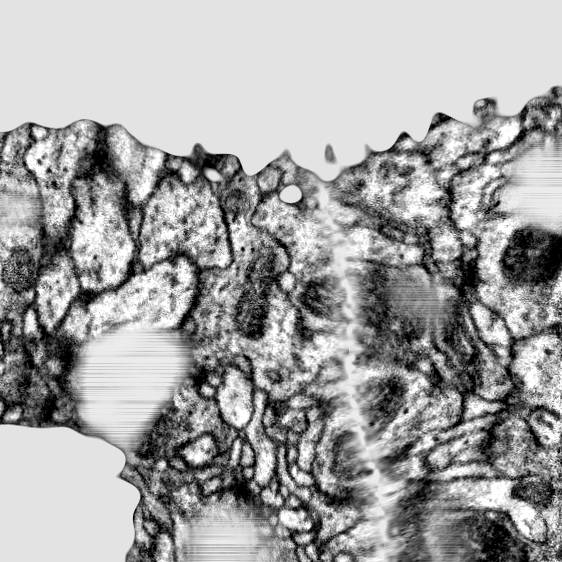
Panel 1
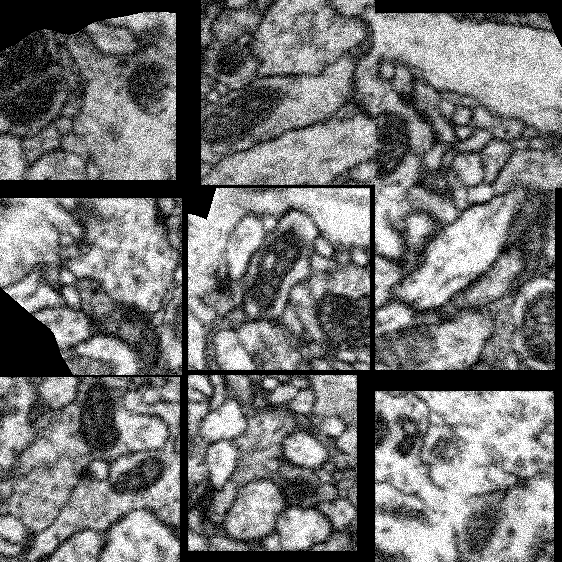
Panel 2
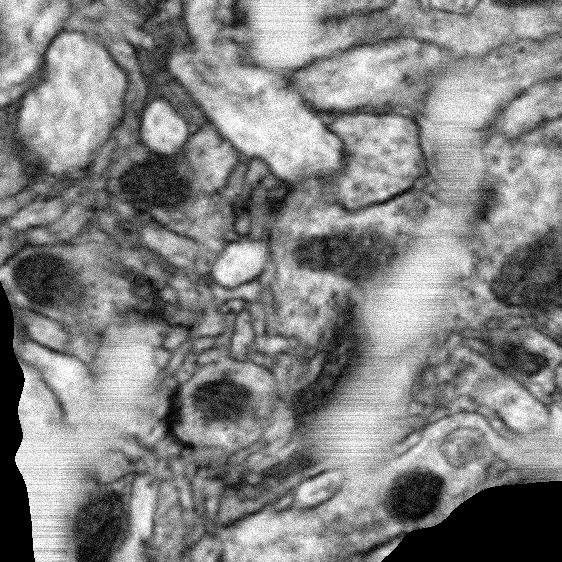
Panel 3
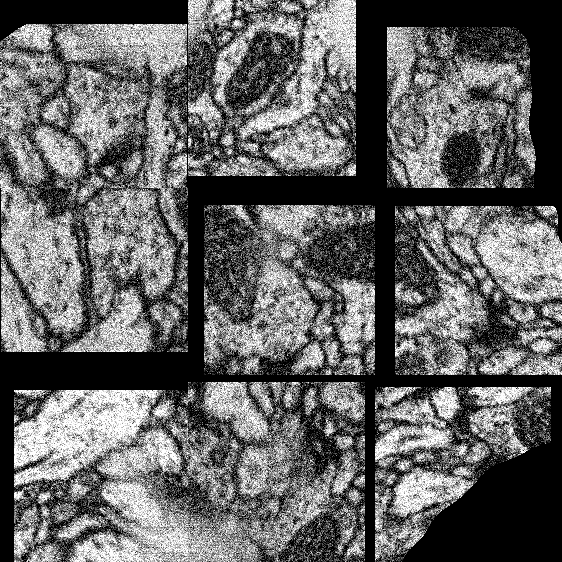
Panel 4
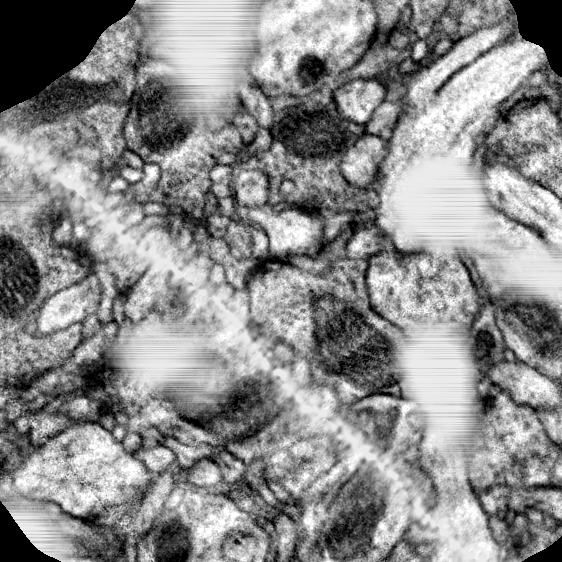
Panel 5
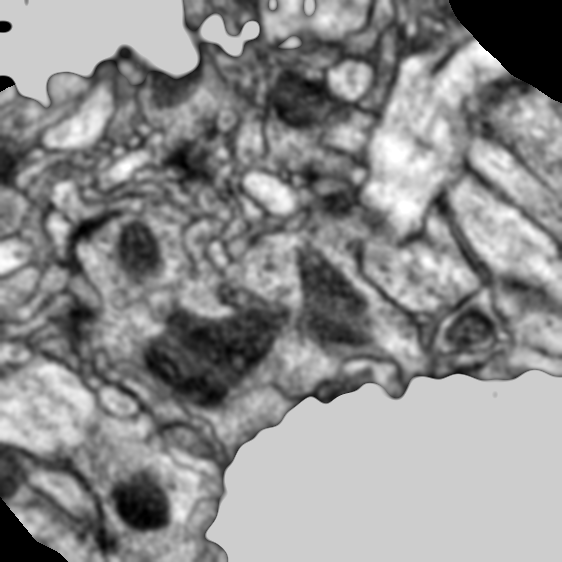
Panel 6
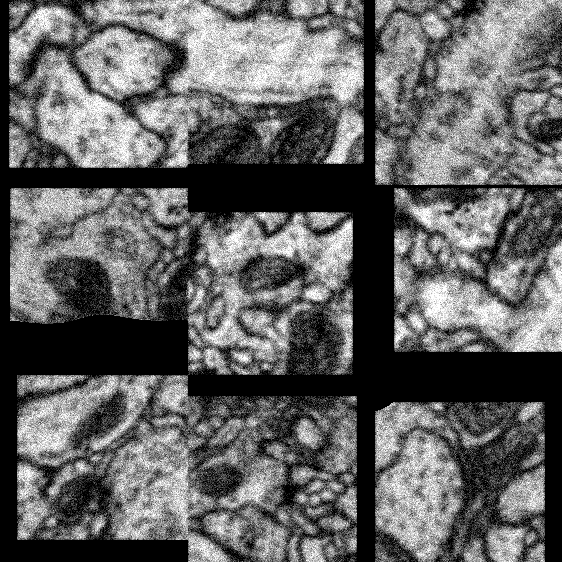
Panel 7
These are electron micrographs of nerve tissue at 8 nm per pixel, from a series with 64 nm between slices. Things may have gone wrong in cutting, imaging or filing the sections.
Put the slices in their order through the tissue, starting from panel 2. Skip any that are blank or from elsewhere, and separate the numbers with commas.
2, 7, 1, 3, 6, 4, 5

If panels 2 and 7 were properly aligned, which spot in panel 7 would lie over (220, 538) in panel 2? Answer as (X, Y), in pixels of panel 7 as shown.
(31, 133)

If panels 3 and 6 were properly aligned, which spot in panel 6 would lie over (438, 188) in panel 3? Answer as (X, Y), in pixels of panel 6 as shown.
(431, 336)

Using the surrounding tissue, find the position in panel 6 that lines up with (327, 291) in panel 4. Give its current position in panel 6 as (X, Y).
(242, 302)

